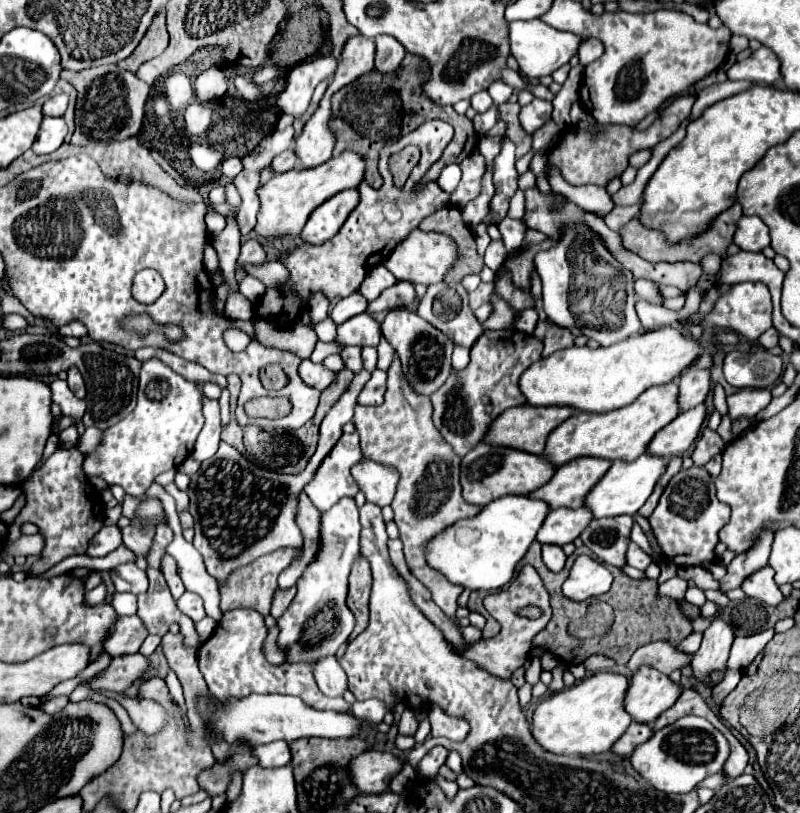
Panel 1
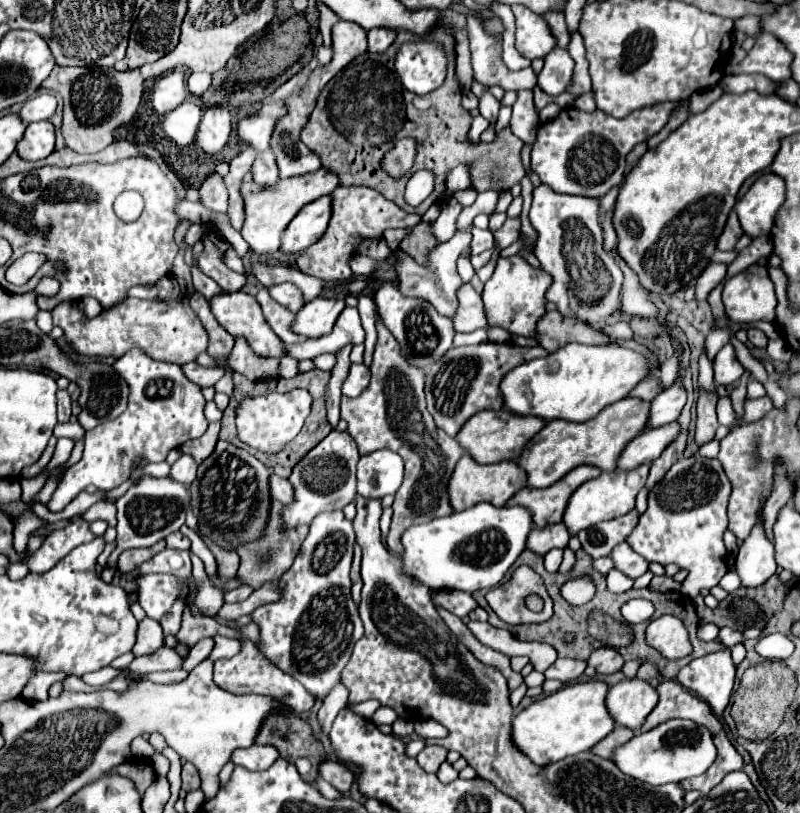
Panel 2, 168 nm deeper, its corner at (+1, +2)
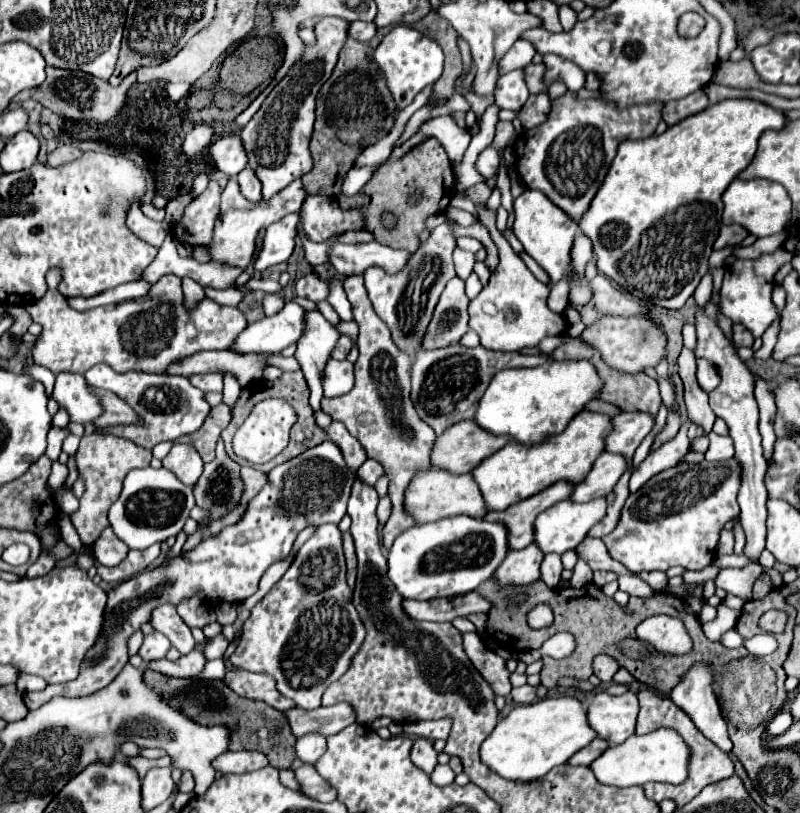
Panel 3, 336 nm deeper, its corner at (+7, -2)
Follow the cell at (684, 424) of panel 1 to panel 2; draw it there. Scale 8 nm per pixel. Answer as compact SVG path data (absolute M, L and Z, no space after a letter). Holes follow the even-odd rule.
M676 421L644 431L642 435L638 435L638 439L634 439L634 443L630 443L630 447L626 447L626 451L622 453L622 463L618 463L618 469L634 469L642 463L658 459L658 455L662 455L662 451L678 437L678 433L680 425Z

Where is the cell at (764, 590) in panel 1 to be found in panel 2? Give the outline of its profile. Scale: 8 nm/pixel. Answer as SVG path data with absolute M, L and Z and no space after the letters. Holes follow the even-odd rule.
M762 517L738 551L736 573L742 579L742 587L760 587L776 573L774 545L762 533Z

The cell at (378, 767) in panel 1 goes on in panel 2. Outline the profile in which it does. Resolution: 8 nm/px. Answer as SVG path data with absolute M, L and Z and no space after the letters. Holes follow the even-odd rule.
M324 761L320 773L330 785L334 785L342 793L348 793L348 789L352 787L352 779L356 777L354 771L342 761Z

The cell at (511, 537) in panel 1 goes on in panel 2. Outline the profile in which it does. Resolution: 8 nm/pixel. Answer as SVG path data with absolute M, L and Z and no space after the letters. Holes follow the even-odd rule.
M482 501L476 507L404 531L404 571L430 589L460 589L468 593L492 589L502 583L510 565L526 549L526 539L532 527L534 521L530 509L496 507Z

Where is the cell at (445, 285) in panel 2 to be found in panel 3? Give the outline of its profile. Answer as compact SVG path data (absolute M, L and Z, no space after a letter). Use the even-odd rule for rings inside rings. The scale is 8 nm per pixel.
M376 241L372 243L356 243L356 245L332 245L328 251L328 263L340 275L364 273L364 267L380 265L386 271L400 271L408 261L408 251L392 251Z

